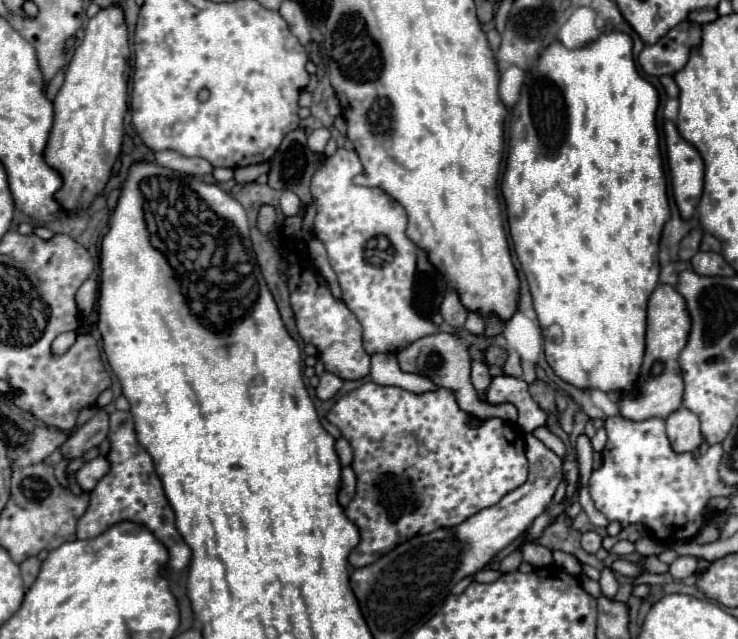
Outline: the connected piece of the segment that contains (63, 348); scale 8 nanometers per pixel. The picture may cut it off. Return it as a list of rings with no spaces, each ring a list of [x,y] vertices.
[[[65,332],[65,334],[59,334],[53,342],[53,352],[55,354],[63,354],[69,350],[69,346],[75,342],[75,332]]]

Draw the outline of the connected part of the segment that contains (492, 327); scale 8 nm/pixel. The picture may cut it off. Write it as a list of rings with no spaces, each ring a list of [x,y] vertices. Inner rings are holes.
[[[489,314],[489,316],[487,316],[487,322],[485,322],[483,334],[475,336],[475,334],[467,332],[463,326],[461,326],[461,328],[455,328],[453,332],[431,334],[431,336],[425,336],[425,338],[421,338],[421,340],[415,340],[415,342],[409,344],[405,350],[401,350],[401,352],[397,354],[397,360],[399,360],[401,370],[427,376],[427,378],[431,378],[437,386],[447,388],[447,390],[453,390],[455,396],[457,396],[459,406],[461,406],[465,412],[471,412],[471,414],[475,414],[475,416],[479,416],[479,418],[499,416],[499,418],[503,418],[503,420],[515,422],[515,420],[517,420],[517,408],[513,408],[513,404],[505,403],[493,406],[487,402],[481,402],[479,396],[477,396],[477,392],[473,390],[473,384],[471,384],[471,354],[469,354],[469,346],[479,344],[481,348],[487,348],[487,340],[493,338],[493,336],[501,336],[503,330],[505,330],[505,322],[499,320],[495,314]]]

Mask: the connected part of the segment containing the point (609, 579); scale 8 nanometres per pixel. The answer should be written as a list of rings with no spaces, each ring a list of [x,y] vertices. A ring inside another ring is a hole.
[[[603,568],[603,570],[601,570],[599,584],[604,596],[608,597],[609,599],[615,598],[619,584],[610,568]]]

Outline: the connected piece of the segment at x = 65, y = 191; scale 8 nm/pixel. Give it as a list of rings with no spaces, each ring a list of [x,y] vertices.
[[[121,4],[101,8],[89,20],[85,28],[85,36],[69,62],[65,82],[53,100],[55,120],[45,148],[45,160],[51,168],[55,168],[63,176],[63,188],[57,192],[55,198],[65,210],[87,208],[93,202],[93,198],[103,192],[111,176],[111,168],[115,164],[115,158],[123,142],[123,118],[127,112],[129,74],[131,74],[131,66],[129,66],[129,34],[125,24],[125,10]]]

